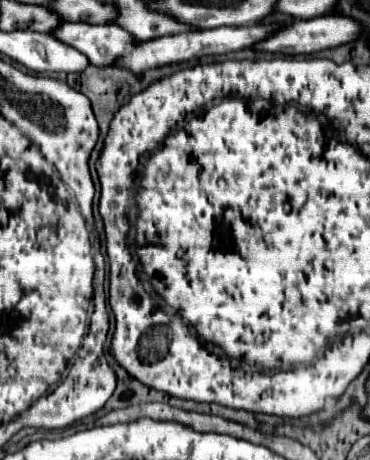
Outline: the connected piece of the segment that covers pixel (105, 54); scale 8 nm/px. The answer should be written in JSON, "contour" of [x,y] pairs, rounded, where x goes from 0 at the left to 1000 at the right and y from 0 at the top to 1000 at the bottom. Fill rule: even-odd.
{"contour":[[[165,46],[143,76],[154,89],[219,111],[246,141],[295,146],[327,111],[343,111],[365,89],[316,54],[241,54]]]}

